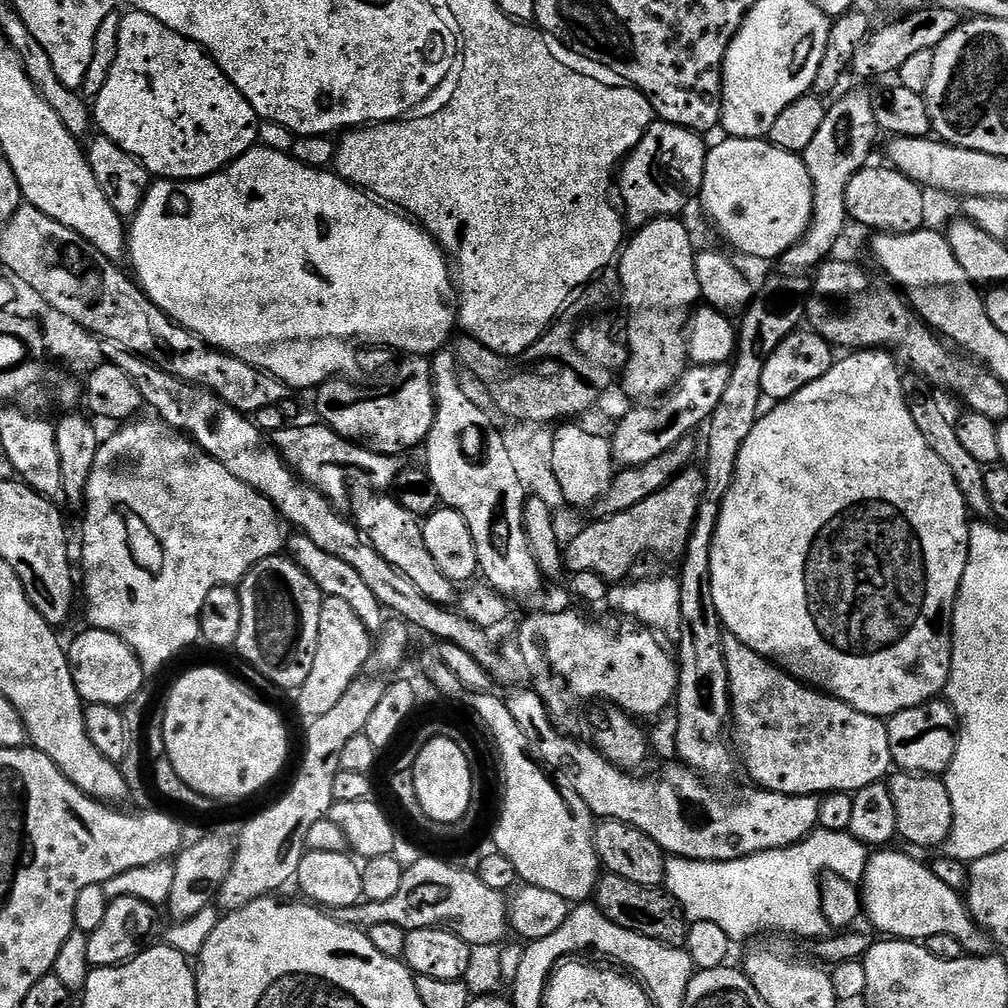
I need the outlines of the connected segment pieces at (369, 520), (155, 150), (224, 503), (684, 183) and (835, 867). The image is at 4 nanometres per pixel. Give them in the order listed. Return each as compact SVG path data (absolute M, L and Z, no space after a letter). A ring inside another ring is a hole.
M364 494L361 496L364 497L357 502L356 517L354 517L354 523L360 529L361 536L372 545L374 550L378 550L382 558L386 558L386 562L390 562L394 570L398 570L398 574L402 574L410 582L414 582L414 586L418 586L418 594L430 598L430 602L435 604L451 605L451 600L453 603L458 596L457 585L447 580L438 570L438 566L434 566L434 558L430 558L430 550L426 550L424 530L418 523L417 517L402 510L399 499L391 495Z
M128 10L118 26L117 52L107 78L94 97L94 124L122 150L140 161L153 177L166 180L201 180L235 162L258 140L258 117L246 98L225 78L204 49L179 36L158 18Z
M140 420L125 423L109 440L101 443L98 454L94 458L94 466L90 474L88 489L84 492L84 537L80 540L80 560L84 563L84 584L82 580L82 596L88 603L88 621L91 627L98 630L106 630L110 634L118 634L130 650L140 660L140 665L145 674L152 674L159 670L163 664L168 664L183 648L191 646L195 640L201 639L200 615L202 614L202 602L206 602L206 594L215 588L227 588L239 585L245 574L258 562L262 562L271 556L281 555L286 544L286 536L280 533L277 513L274 511L268 499L260 496L246 482L234 478L222 462L218 462L212 456L201 454L191 439L177 433L175 428L169 428L163 422L152 420Z
M653 122L646 130L646 134L642 138L642 142L638 142L638 146L628 157L623 161L622 167L618 172L618 180L620 176L620 196L624 199L624 204L622 203L622 212L626 217L627 223L629 225L636 224L635 226L643 226L650 220L658 220L661 218L676 218L681 214L680 211L687 206L691 200L695 201L700 195L700 187L704 181L704 167L706 166L706 158L708 157L708 148L706 143L704 144L705 137L699 132L692 132L689 128L683 128L677 124L666 124L663 122Z
M817 827L800 843L782 850L762 851L746 858L714 862L711 860L671 857L664 865L664 888L691 922L713 922L725 931L734 944L740 944L764 932L782 932L798 938L817 940L826 930L824 915L820 912L820 882L825 874L841 876L846 882L859 885L864 878L870 852L867 845L858 842L850 832L838 832Z

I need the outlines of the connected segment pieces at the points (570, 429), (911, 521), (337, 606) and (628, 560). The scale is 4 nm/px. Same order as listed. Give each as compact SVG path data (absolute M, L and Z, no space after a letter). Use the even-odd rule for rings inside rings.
M564 422L553 431L554 476L558 478L564 503L584 510L604 496L614 475L612 446L607 435L586 434L576 422Z
M856 350L845 356L848 356L845 360L837 359L830 371L822 374L822 378L818 378L818 382L810 382L810 386L798 390L798 394L794 394L789 400L779 401L772 406L769 412L767 409L756 421L754 430L750 430L750 438L746 438L746 442L742 442L742 450L738 454L736 463L736 476L733 478L730 490L720 507L718 526L710 550L710 586L714 590L714 606L720 615L721 625L731 635L739 638L743 644L750 646L750 650L754 650L759 656L765 656L773 664L783 668L789 676L799 680L801 684L807 684L827 695L835 696L837 700L854 706L854 710L858 710L862 714L887 718L937 699L948 687L950 658L952 657L952 611L956 605L956 595L960 589L962 574L966 570L968 561L968 539L970 538L968 515L970 515L970 509L967 502L964 501L962 490L958 490L950 470L946 470L946 462L942 462L942 458L938 458L938 454L934 454L934 450L930 450L930 442L926 442L926 438L922 438L922 430L918 430L918 426L914 426L914 418L910 418L908 401L902 390L902 372L896 369L897 357L887 350Z
M324 596L318 622L318 650L314 654L314 666L310 666L306 682L302 682L302 686L294 692L296 708L304 722L322 718L322 714L327 714L342 699L342 694L350 690L352 683L361 679L363 672L360 671L369 667L373 651L373 633L362 626L354 609L339 598Z
M692 466L671 480L663 490L646 498L646 502L638 502L638 506L630 506L630 510L622 514L593 519L593 524L585 523L578 538L568 542L563 549L567 571L589 572L609 582L620 582L647 552L656 551L660 560L679 561L686 550L703 491L703 471Z

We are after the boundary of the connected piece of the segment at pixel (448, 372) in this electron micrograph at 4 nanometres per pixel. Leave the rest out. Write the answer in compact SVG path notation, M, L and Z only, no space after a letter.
M441 350L435 353L431 357L431 362L436 417L426 441L426 449L428 448L426 471L436 491L436 499L443 507L453 508L455 512L462 514L466 526L470 526L470 538L474 538L474 550L480 563L478 572L481 577L484 575L488 579L485 580L487 587L493 588L501 596L511 598L513 601L524 600L539 590L542 577L524 533L526 495L509 461L501 429L488 424L489 413L474 406L463 394L458 377L457 359L451 351Z

